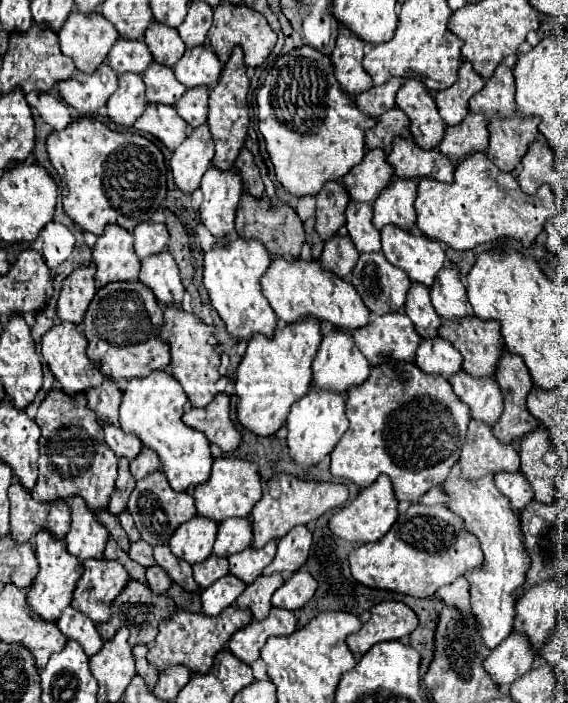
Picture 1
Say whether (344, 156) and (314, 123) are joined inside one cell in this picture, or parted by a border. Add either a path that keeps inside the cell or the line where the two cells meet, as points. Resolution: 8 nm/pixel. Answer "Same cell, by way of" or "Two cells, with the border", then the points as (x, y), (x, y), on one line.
Same cell, by way of (333, 158)

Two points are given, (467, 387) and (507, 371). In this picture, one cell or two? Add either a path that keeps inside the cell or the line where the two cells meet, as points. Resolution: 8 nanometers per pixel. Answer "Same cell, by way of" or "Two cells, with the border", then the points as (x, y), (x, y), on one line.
Two cells, with the border (492, 429), (495, 426), (495, 423), (498, 422), (498, 420), (500, 419), (500, 416), (503, 412), (503, 396), (500, 387), (496, 382), (495, 377)

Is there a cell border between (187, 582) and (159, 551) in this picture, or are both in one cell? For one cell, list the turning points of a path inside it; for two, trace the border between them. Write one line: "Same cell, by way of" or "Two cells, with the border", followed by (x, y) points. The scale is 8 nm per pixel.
Same cell, by way of (185, 582)

